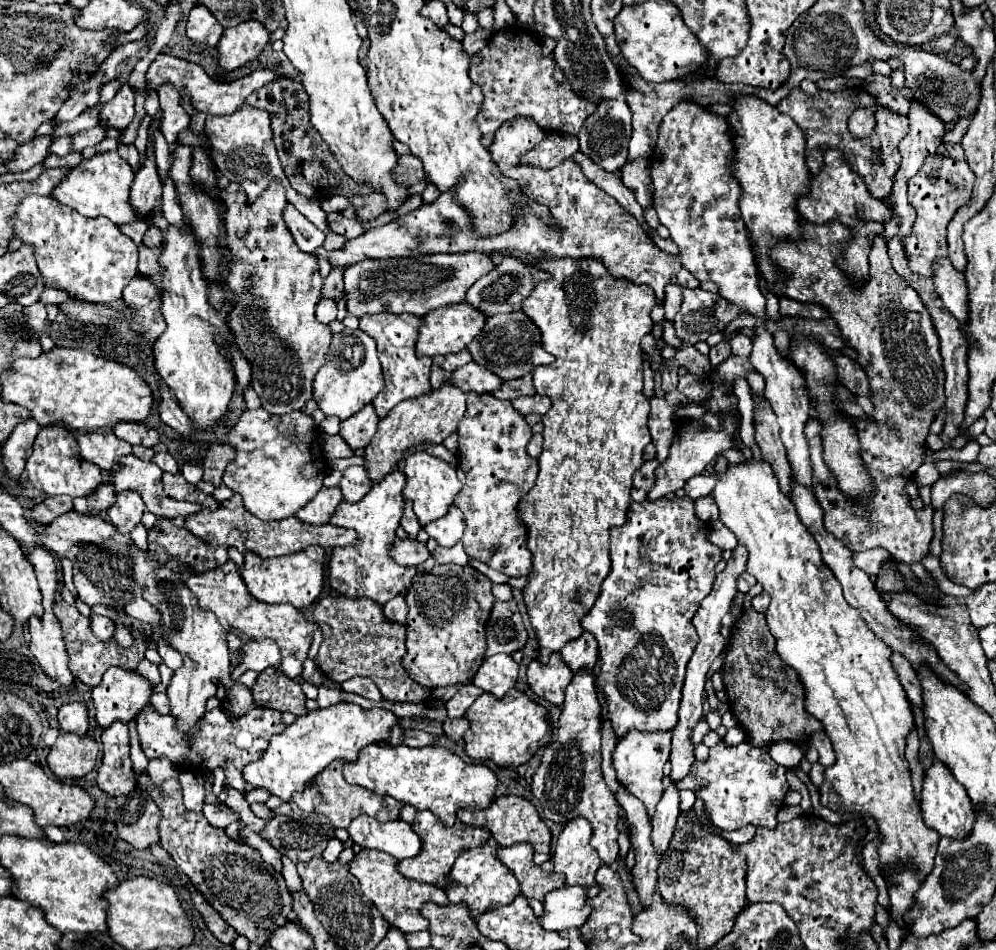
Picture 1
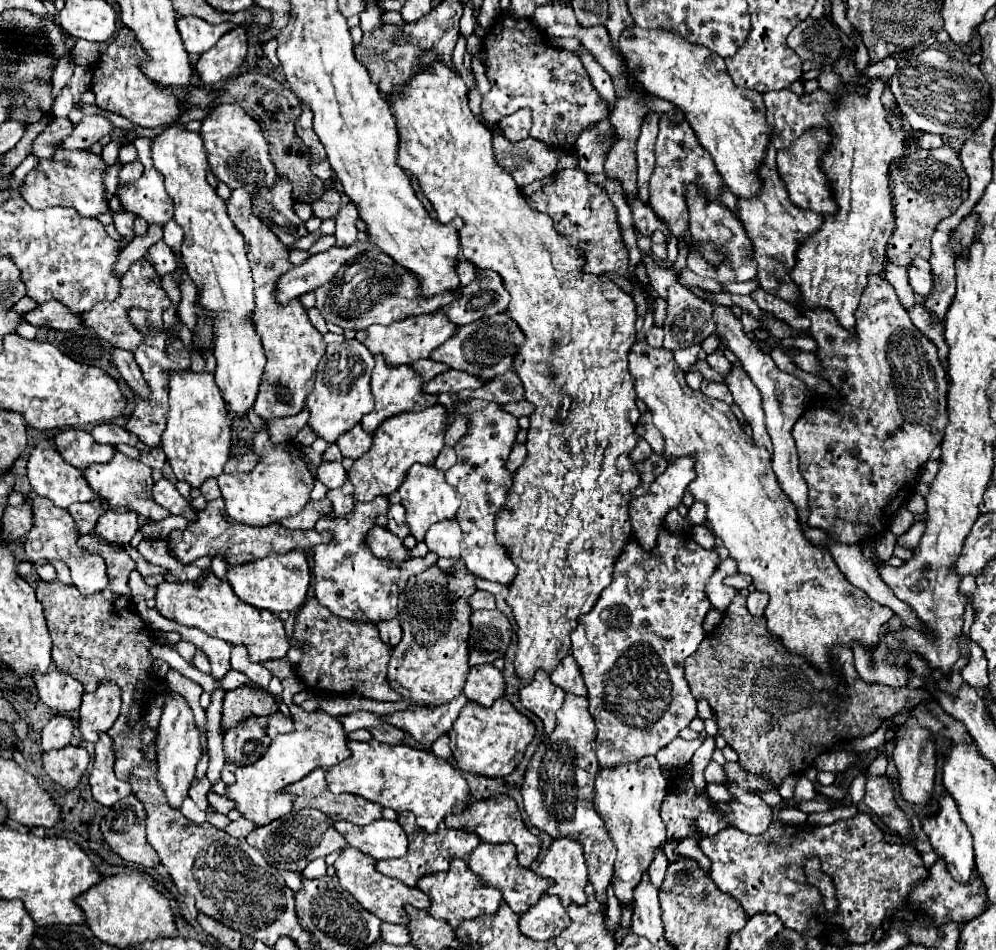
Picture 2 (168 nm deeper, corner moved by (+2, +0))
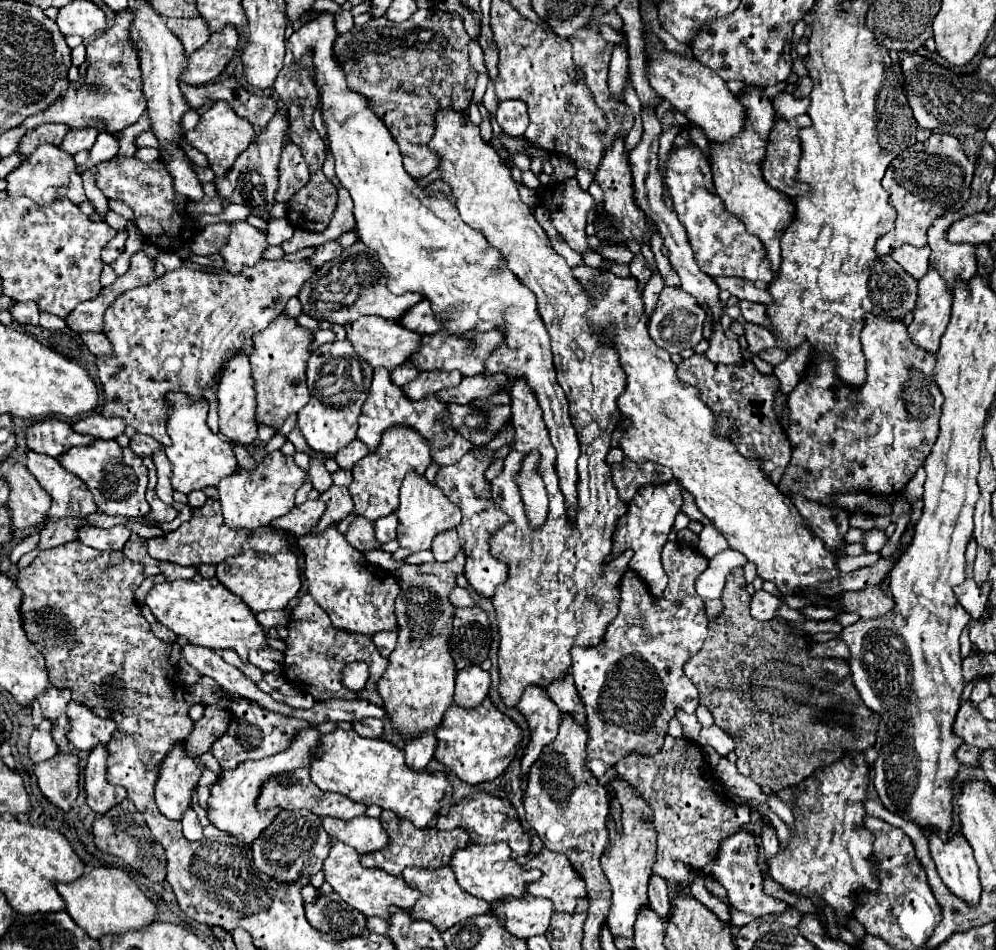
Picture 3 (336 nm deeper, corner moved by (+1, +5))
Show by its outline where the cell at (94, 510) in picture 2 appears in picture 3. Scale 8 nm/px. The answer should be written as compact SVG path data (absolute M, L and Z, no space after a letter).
M61 517L57 521L49 521L49 525L45 525L45 529L41 531L39 549L59 547L63 543L69 543L69 541L77 539L77 531L85 523L87 521L83 517Z

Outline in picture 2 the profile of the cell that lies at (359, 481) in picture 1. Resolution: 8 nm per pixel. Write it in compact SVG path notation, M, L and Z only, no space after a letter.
M350 480L344 482L344 486L328 490L328 498L332 500L332 516L334 518L342 518L344 514L348 514L354 508L354 498L352 498L354 486L350 484Z

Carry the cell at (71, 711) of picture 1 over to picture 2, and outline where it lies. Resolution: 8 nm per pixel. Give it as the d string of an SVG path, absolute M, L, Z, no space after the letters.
M52 716L50 722L40 732L40 746L44 752L60 750L72 742L74 724L68 716Z

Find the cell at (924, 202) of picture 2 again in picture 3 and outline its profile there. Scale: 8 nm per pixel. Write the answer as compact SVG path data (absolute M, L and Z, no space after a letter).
M933 133L925 143L915 143L901 151L883 177L883 187L891 195L891 205L897 209L897 221L893 231L877 239L877 255L889 255L901 245L925 247L931 223L947 211L959 211L967 203L973 173L975 165L963 153L961 143L947 133Z

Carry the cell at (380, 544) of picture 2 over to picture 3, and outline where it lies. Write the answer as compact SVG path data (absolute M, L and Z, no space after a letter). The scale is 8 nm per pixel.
M357 517L347 533L345 533L347 541L359 549L359 551L371 551L371 549L379 549L381 543L375 539L375 527L373 527L373 521L365 519L365 517Z

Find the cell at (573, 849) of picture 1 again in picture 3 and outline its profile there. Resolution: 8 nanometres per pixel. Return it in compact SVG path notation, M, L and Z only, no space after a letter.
M541 849L529 863L543 871L543 877L529 885L529 893L535 897L547 897L553 901L553 911L573 913L577 899L587 895L585 881L573 863L565 855Z

